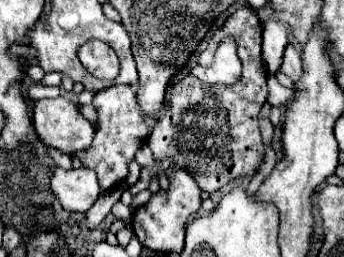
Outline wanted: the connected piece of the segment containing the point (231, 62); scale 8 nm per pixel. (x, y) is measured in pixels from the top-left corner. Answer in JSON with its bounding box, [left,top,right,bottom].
[190,37,240,85]

